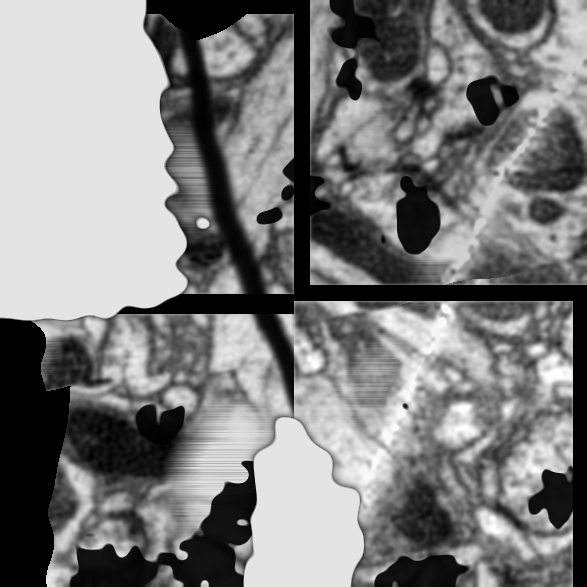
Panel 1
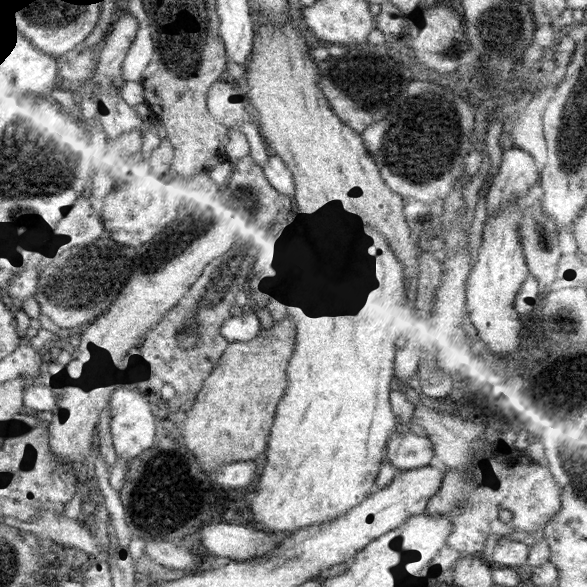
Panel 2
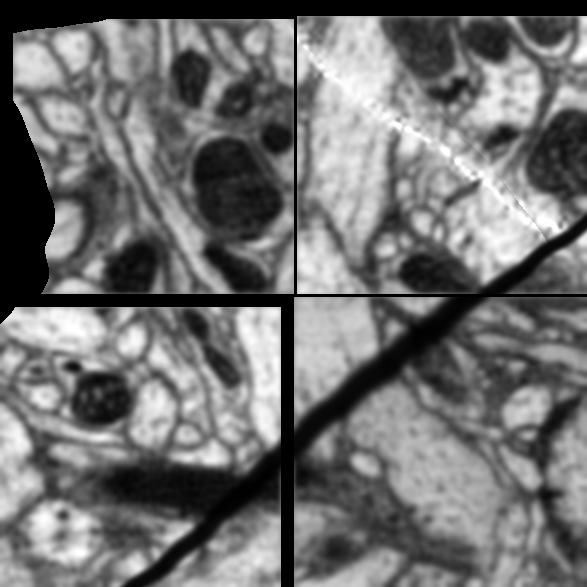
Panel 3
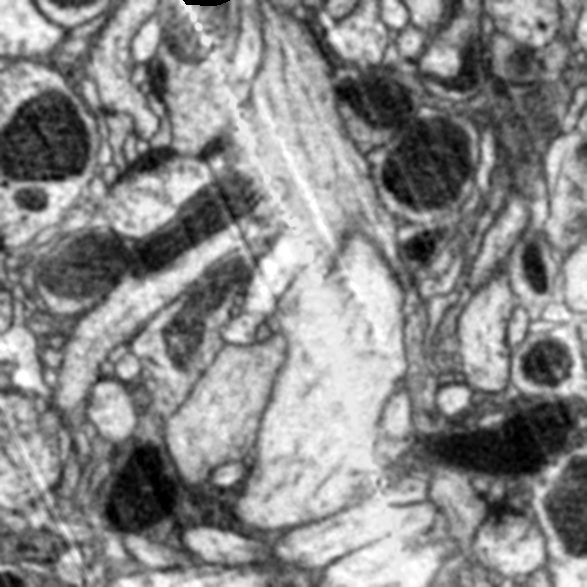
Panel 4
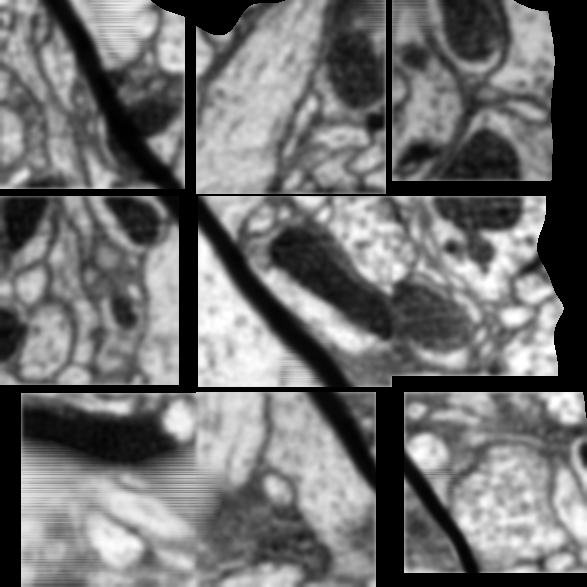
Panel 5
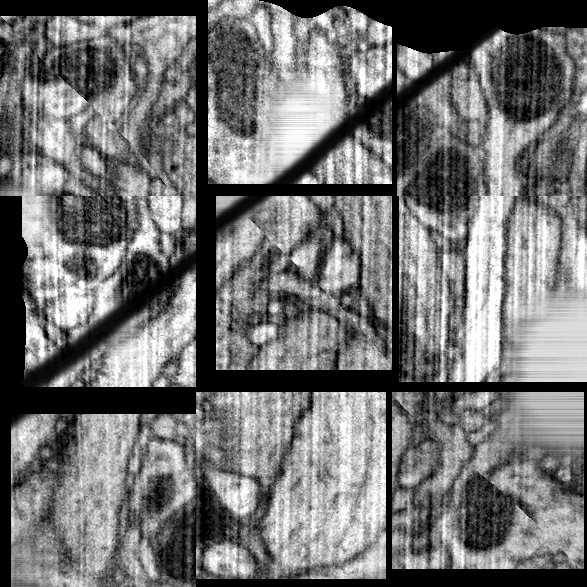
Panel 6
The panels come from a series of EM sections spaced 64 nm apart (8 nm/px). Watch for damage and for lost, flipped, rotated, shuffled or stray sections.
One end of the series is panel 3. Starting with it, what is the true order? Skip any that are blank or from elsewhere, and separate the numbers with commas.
3, 5, 1, 4, 2, 6

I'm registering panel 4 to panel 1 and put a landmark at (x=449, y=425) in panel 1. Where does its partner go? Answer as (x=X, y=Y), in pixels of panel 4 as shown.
(x=114, y=406)

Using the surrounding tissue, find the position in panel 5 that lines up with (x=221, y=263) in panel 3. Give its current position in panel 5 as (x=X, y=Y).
(x=119, y=200)

